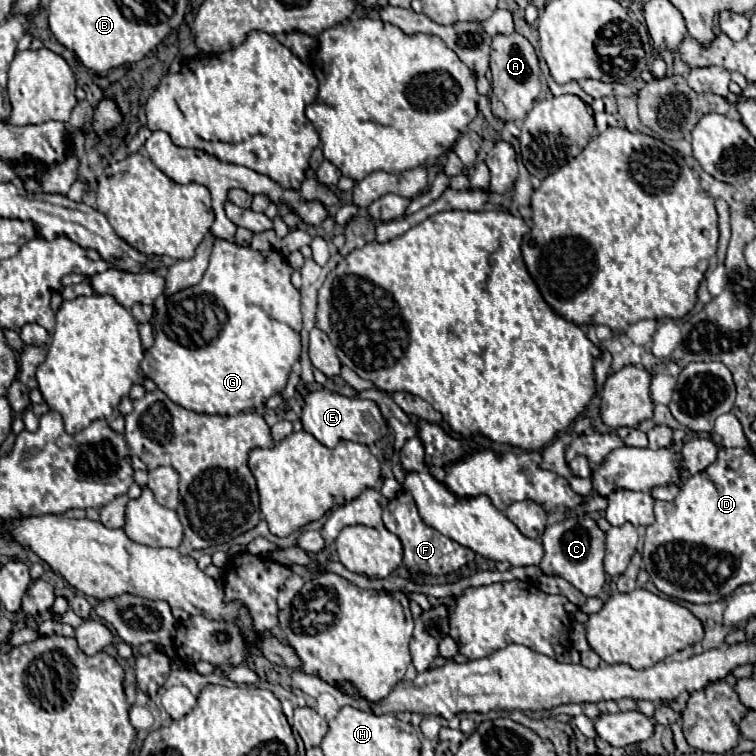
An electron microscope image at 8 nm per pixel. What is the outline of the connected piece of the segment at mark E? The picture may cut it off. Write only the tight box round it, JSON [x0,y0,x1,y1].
[301,390,387,448]

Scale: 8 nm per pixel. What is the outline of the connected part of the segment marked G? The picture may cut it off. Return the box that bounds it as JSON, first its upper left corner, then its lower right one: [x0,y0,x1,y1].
[141,240,301,416]

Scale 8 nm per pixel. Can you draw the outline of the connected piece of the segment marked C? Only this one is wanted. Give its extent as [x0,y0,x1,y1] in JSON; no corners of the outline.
[539,518,605,598]

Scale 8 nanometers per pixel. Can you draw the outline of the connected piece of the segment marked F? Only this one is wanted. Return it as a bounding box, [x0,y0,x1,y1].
[383,490,475,576]

